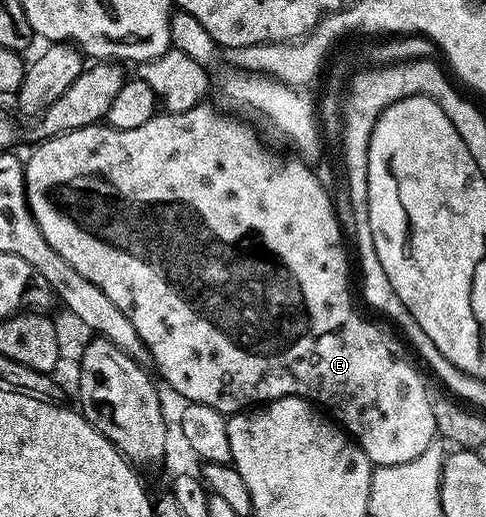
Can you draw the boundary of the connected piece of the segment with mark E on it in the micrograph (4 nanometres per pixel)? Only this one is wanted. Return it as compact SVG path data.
M201 102L195 104L193 108L182 110L181 112L161 111L159 114L152 116L150 122L142 122L142 126L138 126L134 130L118 130L117 128L108 127L107 123L101 122L99 124L91 124L85 128L79 128L78 130L63 132L61 136L50 136L41 139L39 141L40 145L29 154L28 160L26 156L23 166L24 196L28 199L28 208L32 212L32 217L42 234L42 238L78 274L82 274L82 278L88 278L90 282L94 282L94 286L98 286L98 290L102 290L102 294L106 294L106 298L110 298L110 302L114 302L114 306L118 306L118 310L122 310L122 314L126 314L126 318L130 318L130 322L134 322L134 330L138 330L142 342L147 346L151 363L153 365L156 363L156 368L160 371L161 378L181 396L181 401L204 403L206 406L213 407L214 410L225 414L235 414L251 409L253 406L267 404L270 400L286 398L287 396L300 396L303 400L311 400L313 404L319 406L325 413L330 414L331 419L335 420L360 445L361 450L363 450L366 458L373 466L398 466L402 462L410 462L410 458L418 458L418 454L422 454L422 450L426 450L426 446L433 444L438 436L434 413L430 408L426 394L425 377L420 377L402 357L395 356L392 353L391 346L388 345L387 338L370 321L363 320L356 313L356 308L352 305L352 292L348 289L348 256L344 253L344 236L340 233L340 224L336 221L336 212L332 209L332 200L328 197L327 190L320 185L319 178L314 176L311 170L304 165L307 163L303 159L275 160L260 145L259 138L242 121L235 120L232 116L223 116L214 105L208 103Z

